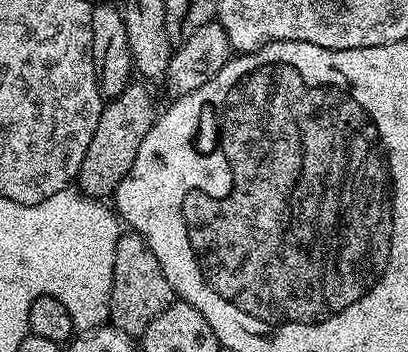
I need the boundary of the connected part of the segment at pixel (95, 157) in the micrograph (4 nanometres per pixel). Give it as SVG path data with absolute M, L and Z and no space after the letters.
M131 83L118 97L107 100L102 106L102 118L96 123L96 135L92 135L92 143L88 143L88 151L84 151L84 163L80 163L80 171L76 185L87 197L106 199L118 188L118 184L132 171L132 163L136 163L136 151L140 151L140 143L144 135L154 126L154 97L142 83Z

